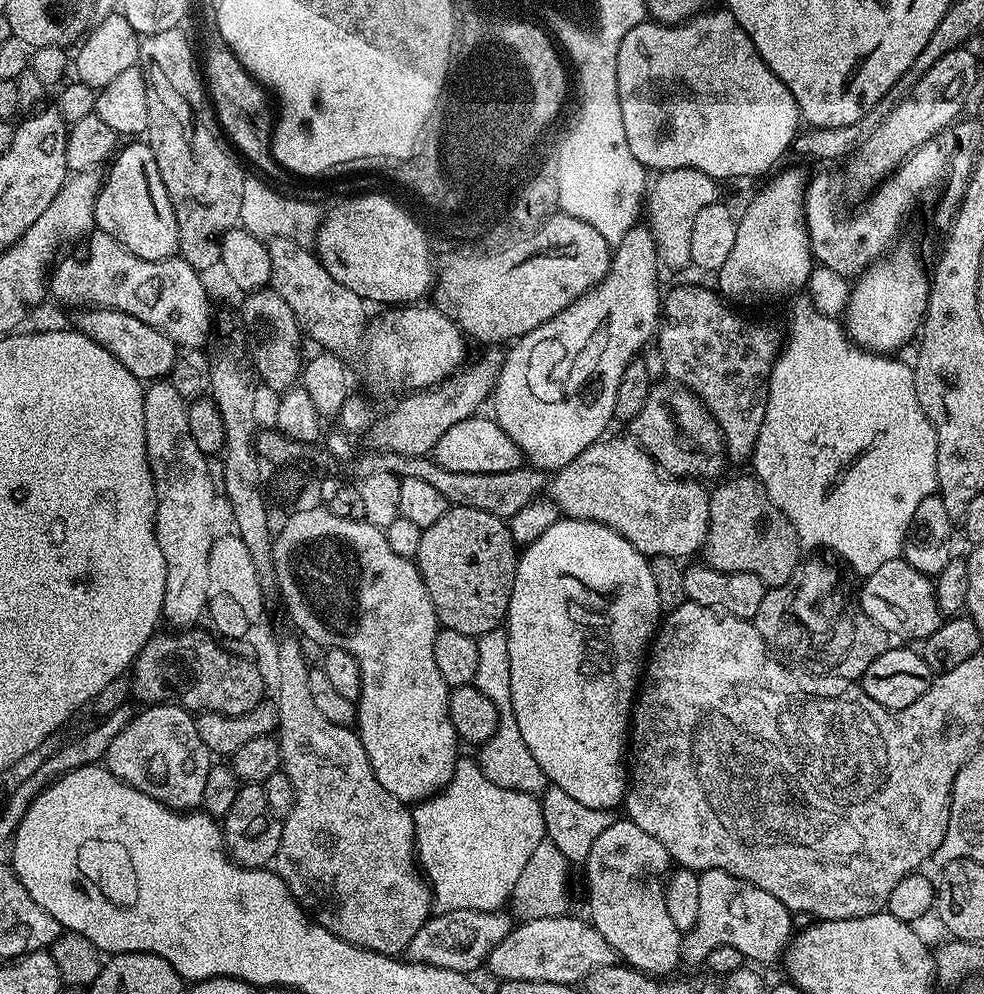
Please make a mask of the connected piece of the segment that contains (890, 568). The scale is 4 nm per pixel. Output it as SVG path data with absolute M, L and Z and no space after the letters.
M903 558L882 562L878 570L863 577L862 583L860 596L858 592L860 608L878 626L882 626L889 637L901 636L904 642L922 642L940 628L942 613L936 601L933 577L914 570L914 566L907 564Z

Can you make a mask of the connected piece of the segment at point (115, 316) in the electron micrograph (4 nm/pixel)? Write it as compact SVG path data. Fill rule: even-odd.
M85 308L75 313L75 331L86 334L102 350L110 350L130 374L134 374L141 382L160 382L171 373L178 359L178 345L165 332L159 332L154 326L146 326L138 318L125 312L109 308Z

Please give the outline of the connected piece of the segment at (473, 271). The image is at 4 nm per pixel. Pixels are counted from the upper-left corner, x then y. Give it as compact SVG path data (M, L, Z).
M563 214L550 215L537 233L525 236L519 246L512 248L512 252L504 252L504 256L492 256L490 260L452 260L452 264L448 264L448 268L438 272L435 277L430 293L431 303L439 312L449 316L465 337L472 339L473 336L481 340L481 345L504 346L550 322L550 318L566 310L566 306L602 282L613 254L606 238L602 238L594 226Z

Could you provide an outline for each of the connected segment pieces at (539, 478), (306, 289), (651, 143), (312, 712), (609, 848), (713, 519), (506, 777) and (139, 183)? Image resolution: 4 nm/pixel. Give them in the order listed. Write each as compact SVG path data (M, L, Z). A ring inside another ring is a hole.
M364 450L360 457L357 455L357 477L363 478L372 474L394 473L401 479L419 478L429 483L437 491L441 491L449 505L453 507L470 506L471 509L485 510L486 513L507 520L522 510L527 502L537 499L550 482L543 469L521 466L510 471L500 471L498 474L470 474L469 472L448 471L428 456L404 456L396 453L373 452Z
M276 238L267 241L268 253L270 254L270 270L272 271L271 287L278 294L282 294L282 298L286 298L286 306L290 306L290 310L294 310L294 318L300 324L300 331L305 337L308 336L314 343L320 344L321 349L329 352L335 352L341 358L349 358L348 356L356 356L365 351L366 333L370 323L370 316L364 313L366 302L358 294L354 294L354 290L346 290L346 286L342 286L342 282L334 282L334 278L330 278L330 274L320 264L320 258L315 251L307 252L305 245L296 240L288 238Z
M727 10L720 12L705 11L703 14L685 20L682 24L661 24L659 22L645 22L634 26L622 38L622 46L618 50L618 96L622 106L622 126L626 126L626 142L630 146L630 154L638 158L638 162L646 170L653 168L653 173L669 172L679 168L702 170L702 174L710 174L717 182L724 180L740 180L743 176L760 176L768 172L780 159L789 155L792 143L796 141L802 128L800 107L790 94L788 87L777 78L766 64L750 37L748 31L734 18L734 14ZM730 86L730 103L724 93Z
M295 635L293 636L284 636L276 644L282 672L281 685L274 692L275 698L280 699L278 702L275 701L274 704L278 715L280 758L282 770L288 775L290 782L294 782L296 801L290 810L290 814L283 821L280 830L280 845L276 851L274 871L277 876L283 878L289 890L296 895L297 900L301 902L324 900L320 904L318 922L326 930L330 930L338 938L342 938L359 948L365 948L378 954L399 957L407 949L408 943L414 938L414 934L418 934L418 930L422 930L422 926L434 912L434 901L429 889L426 887L425 881L422 879L421 873L418 871L418 860L414 855L416 851L416 831L412 828L412 813L405 801L394 798L394 794L387 792L382 786L382 782L378 782L378 778L370 766L370 758L362 746L359 735L351 727L330 722L330 718L326 718L322 715L322 710L318 710L317 704L314 703L314 694L310 694L310 678L308 677L310 664L304 661L304 652L300 649L301 641Z
M616 818L598 834L582 865L588 879L587 919L623 963L657 978L667 977L667 972L682 964L682 934L670 918L664 893L665 877L673 864L672 855L658 838L646 834L633 820Z
M747 475L711 489L708 537L702 556L714 570L753 572L762 578L765 586L777 588L792 577L797 564L801 563L800 539L786 514L774 506L755 475Z
M507 631L488 632L476 640L478 646L478 670L474 681L478 690L494 702L500 715L498 730L479 749L478 763L494 786L502 786L506 790L531 792L540 794L549 787L548 775L534 762L534 754L530 754L530 746L522 742L522 730L518 730L518 722L512 713L512 695L510 694L510 650L508 649Z
M128 142L115 153L96 199L96 228L110 234L130 254L143 260L170 260L180 251L178 222L170 194L158 174L154 150L146 142Z

